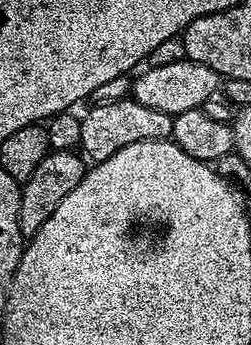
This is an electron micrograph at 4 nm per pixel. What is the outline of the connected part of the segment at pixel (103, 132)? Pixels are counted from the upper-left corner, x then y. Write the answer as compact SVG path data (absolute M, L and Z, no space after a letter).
M133 97L111 103L96 103L89 109L91 111L87 115L81 116L78 147L91 164L108 161L108 157L112 157L112 153L120 153L124 145L136 145L136 141L170 139L172 133L174 116L160 113L160 109L151 109L149 105L140 105L140 101Z

